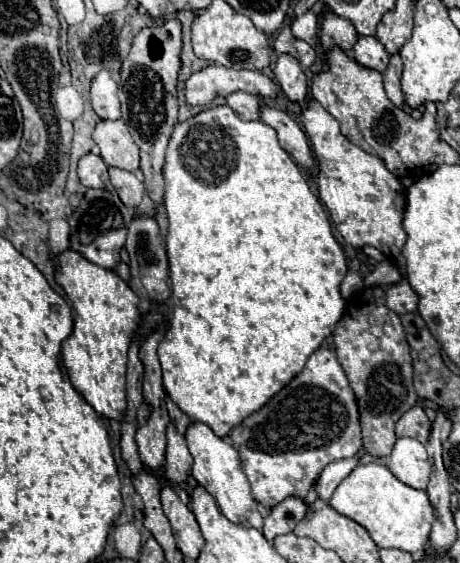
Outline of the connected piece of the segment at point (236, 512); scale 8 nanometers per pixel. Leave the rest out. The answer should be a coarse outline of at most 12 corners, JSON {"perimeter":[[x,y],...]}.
{"perimeter":[[208,426],[186,432],[192,478],[238,526],[262,516],[238,452]]}

